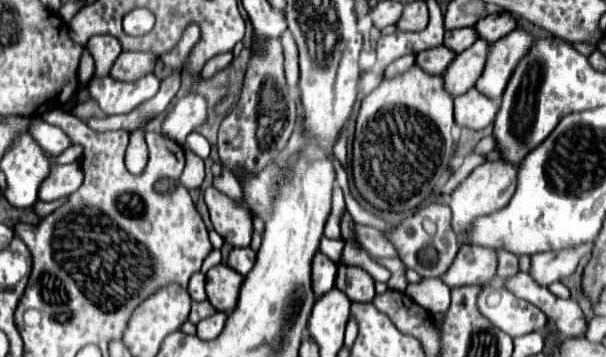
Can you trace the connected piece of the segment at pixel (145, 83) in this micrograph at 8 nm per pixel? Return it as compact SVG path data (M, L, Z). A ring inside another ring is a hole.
M147 74L135 82L119 82L111 76L95 76L89 80L87 90L99 108L107 114L127 114L141 102L153 98L161 80L155 74Z

